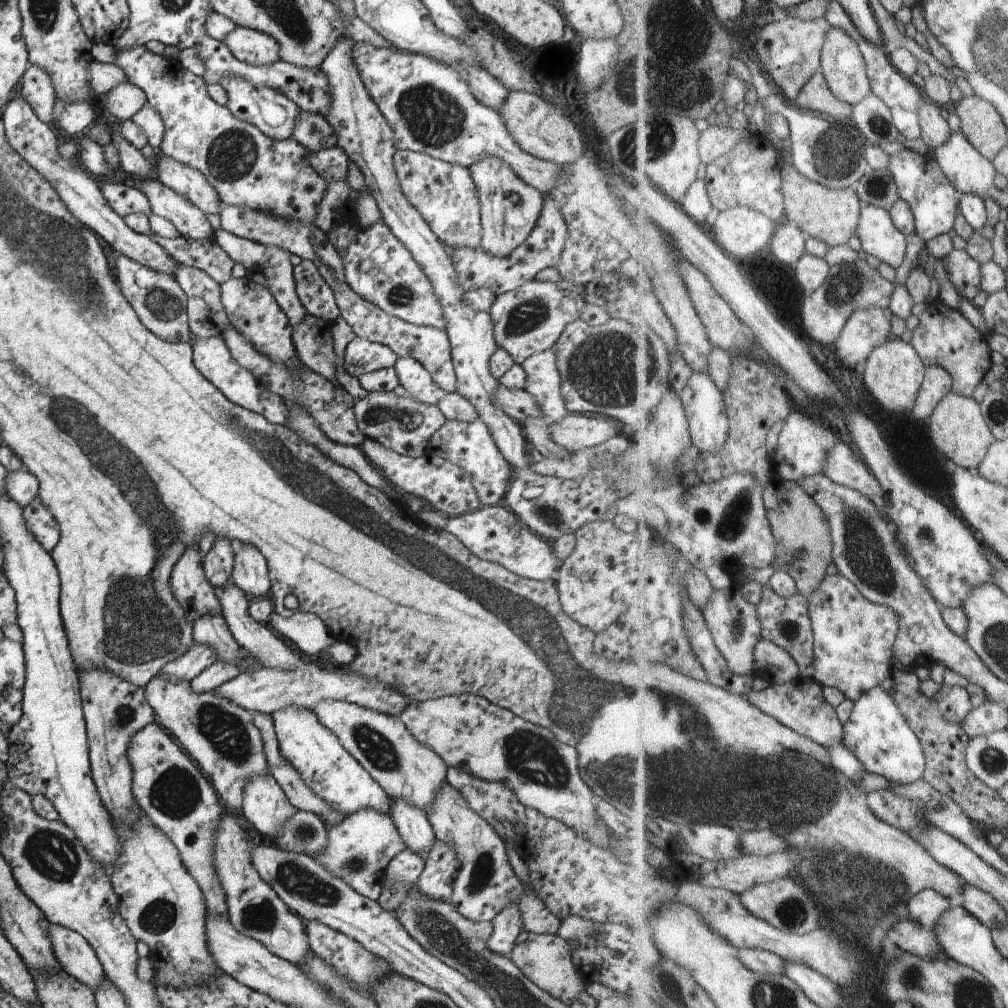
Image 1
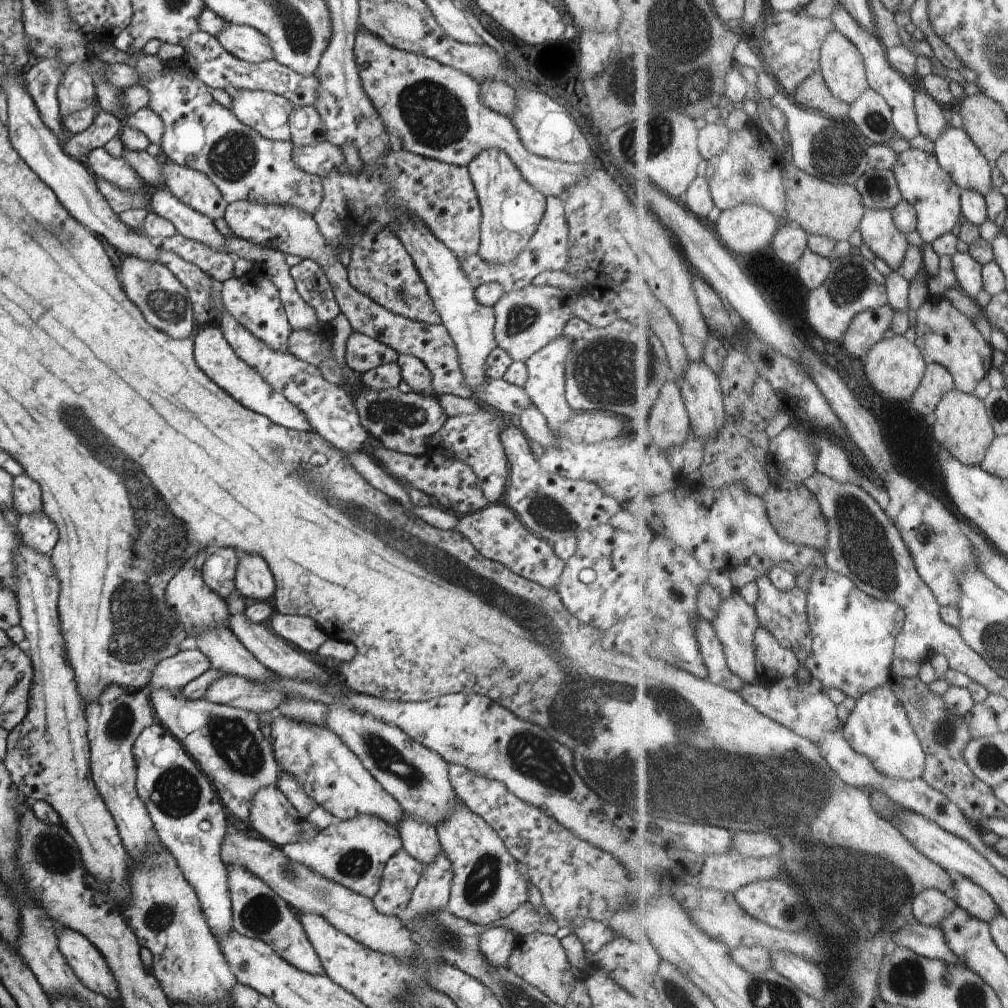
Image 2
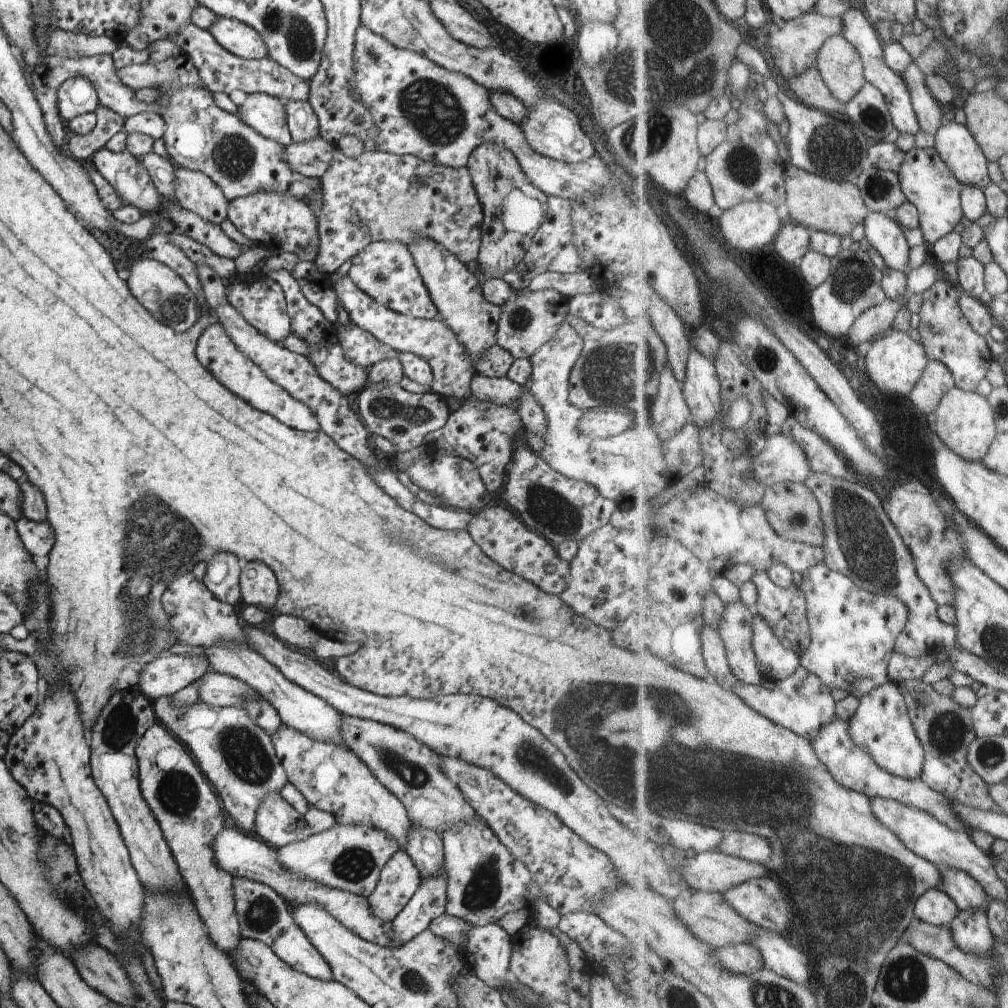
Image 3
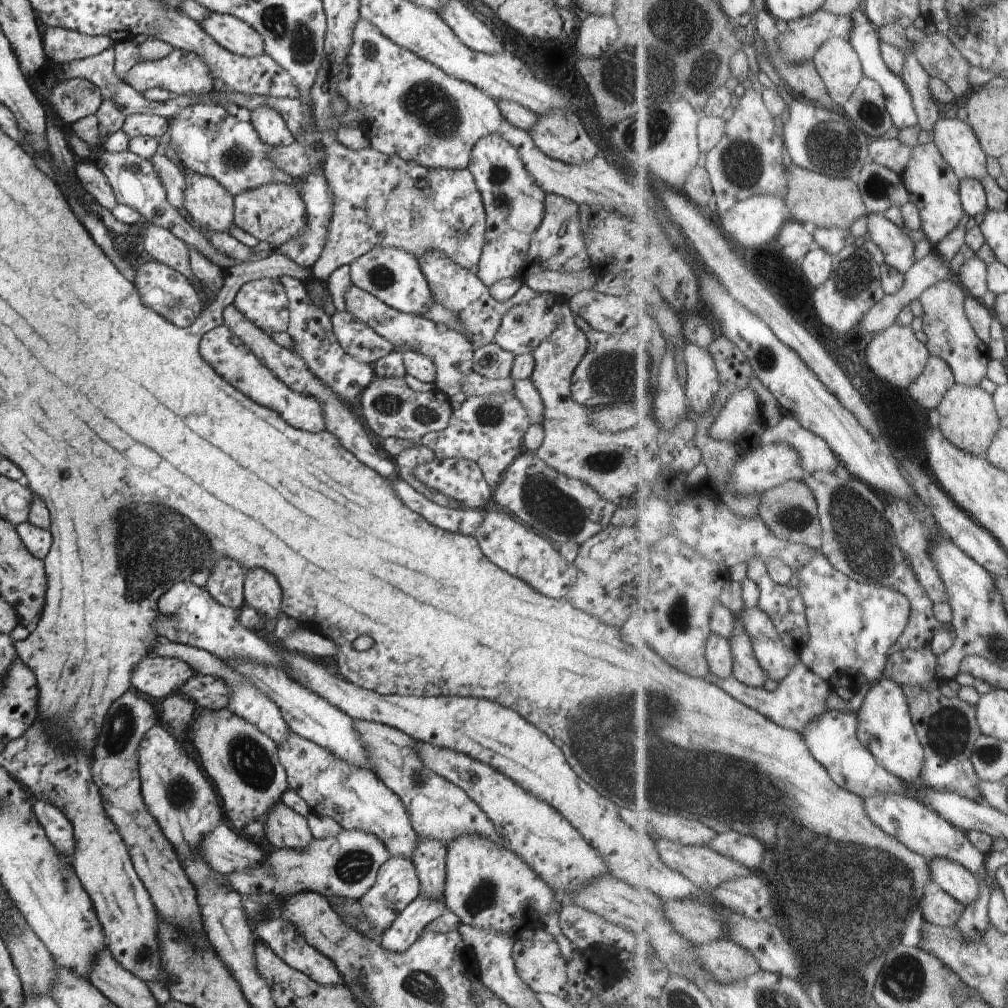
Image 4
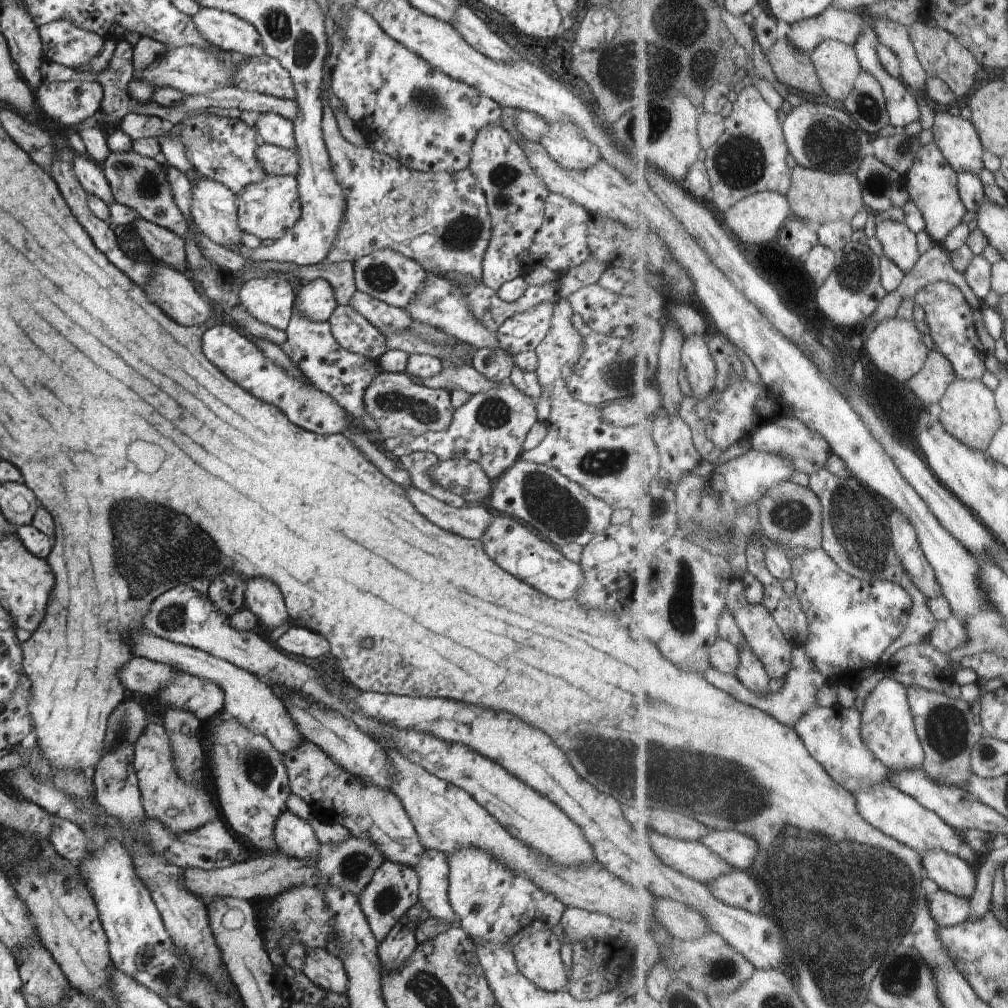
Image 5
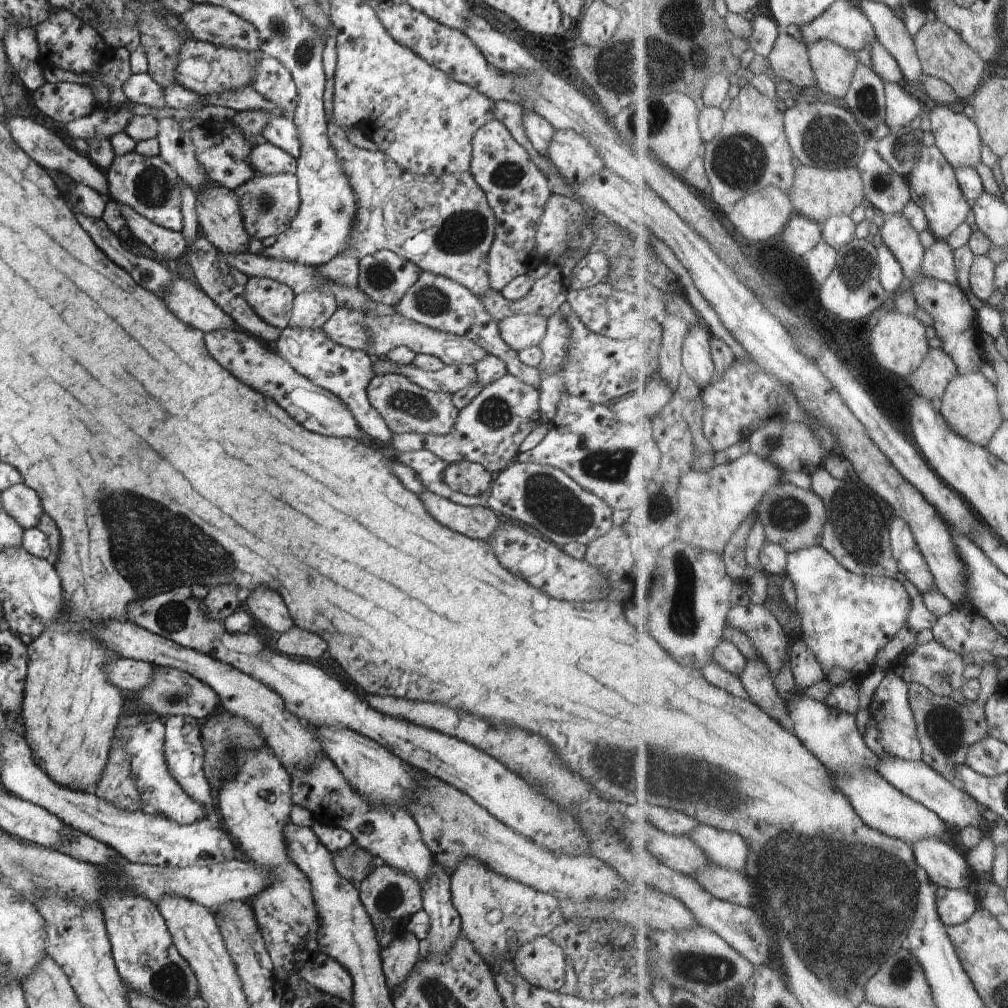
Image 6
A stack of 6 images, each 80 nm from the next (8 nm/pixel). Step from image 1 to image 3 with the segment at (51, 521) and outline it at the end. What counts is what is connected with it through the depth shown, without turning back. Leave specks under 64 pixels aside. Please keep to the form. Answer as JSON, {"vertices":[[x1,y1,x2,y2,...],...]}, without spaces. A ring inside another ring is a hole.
{"vertices":[[22,516,17,520,17,533,32,557,46,557,55,543,53,526,46,520,29,521]]}

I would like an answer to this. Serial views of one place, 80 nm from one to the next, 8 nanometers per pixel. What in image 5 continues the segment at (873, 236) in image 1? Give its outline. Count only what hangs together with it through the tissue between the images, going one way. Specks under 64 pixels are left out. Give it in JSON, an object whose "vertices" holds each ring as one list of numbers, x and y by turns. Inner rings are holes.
{"vertices":[[884,220,877,224,877,238,884,245,885,255,898,262,908,274,923,258,919,234,906,222]]}

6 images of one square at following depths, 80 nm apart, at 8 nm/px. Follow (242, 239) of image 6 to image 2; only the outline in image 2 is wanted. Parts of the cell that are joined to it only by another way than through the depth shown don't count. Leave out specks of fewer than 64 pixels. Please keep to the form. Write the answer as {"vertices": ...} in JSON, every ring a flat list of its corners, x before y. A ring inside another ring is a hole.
{"vertices":[[170,160,162,166,163,182,176,198,212,220,223,218,228,203,206,174]]}

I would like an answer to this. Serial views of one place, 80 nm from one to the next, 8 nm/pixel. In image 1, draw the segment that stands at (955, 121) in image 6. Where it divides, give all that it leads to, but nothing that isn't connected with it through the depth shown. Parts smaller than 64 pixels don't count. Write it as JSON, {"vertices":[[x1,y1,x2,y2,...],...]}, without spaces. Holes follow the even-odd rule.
{"vertices":[[962,130,937,149,935,155,961,191,985,198,996,192,996,163,982,154]]}

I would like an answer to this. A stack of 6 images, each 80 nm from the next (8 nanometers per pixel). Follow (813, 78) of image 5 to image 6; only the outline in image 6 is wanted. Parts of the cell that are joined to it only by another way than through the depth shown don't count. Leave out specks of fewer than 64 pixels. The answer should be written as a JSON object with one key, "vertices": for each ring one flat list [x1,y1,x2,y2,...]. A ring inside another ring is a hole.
{"vertices":[[782,34,772,55,768,58,778,80,787,80,797,87,820,88,814,70,810,45,802,38]]}

